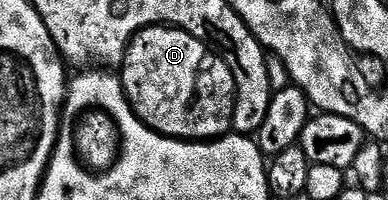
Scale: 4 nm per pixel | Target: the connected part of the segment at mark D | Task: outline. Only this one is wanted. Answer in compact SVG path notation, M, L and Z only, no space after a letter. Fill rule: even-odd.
M155 25L153 27L143 28L139 31L131 40L131 43L128 44L126 58L121 65L121 79L123 81L124 92L136 116L139 117L148 128L161 133L163 136L188 142L206 142L208 140L220 139L228 135L234 127L235 99L237 97L236 80L233 78L232 71L227 61L217 52L207 47L206 44L200 42L199 39L193 38L191 34L183 29L173 28L170 25Z

